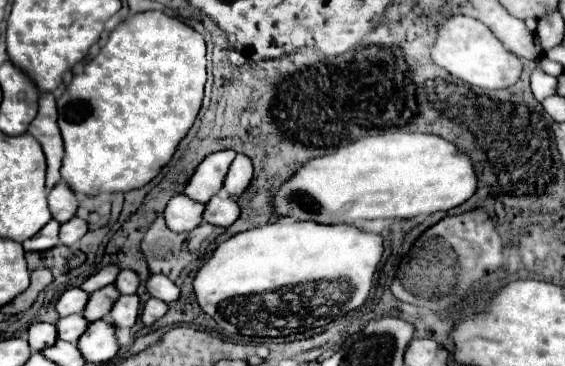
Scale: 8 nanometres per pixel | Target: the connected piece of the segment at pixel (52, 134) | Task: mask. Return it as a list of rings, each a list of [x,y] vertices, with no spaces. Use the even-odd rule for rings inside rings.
[[[40,93],[38,115],[34,117],[28,133],[42,145],[42,151],[48,161],[46,189],[52,189],[60,181],[60,167],[64,157],[64,143],[56,123],[56,99],[52,93]]]

